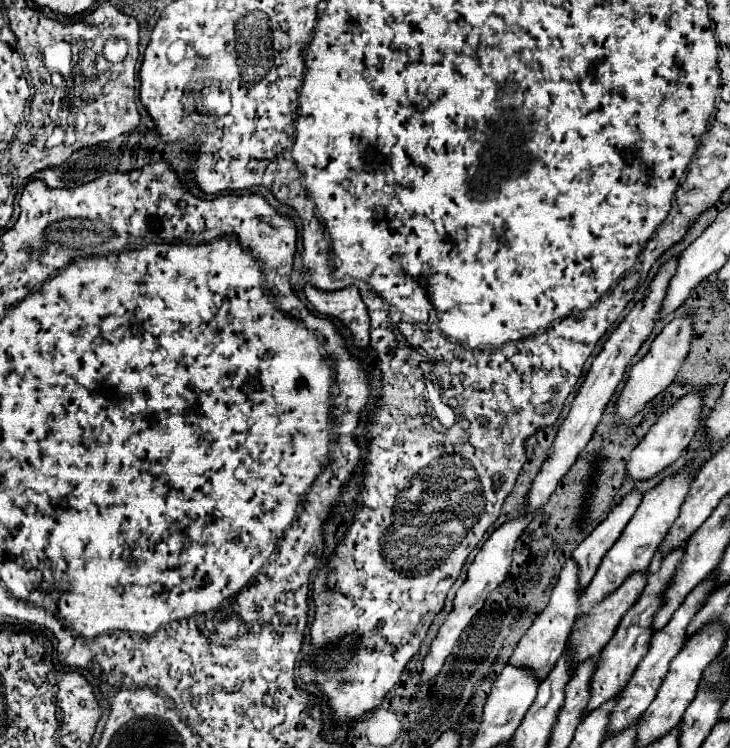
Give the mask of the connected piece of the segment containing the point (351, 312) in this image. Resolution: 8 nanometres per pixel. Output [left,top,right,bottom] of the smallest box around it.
[305,284,369,348]

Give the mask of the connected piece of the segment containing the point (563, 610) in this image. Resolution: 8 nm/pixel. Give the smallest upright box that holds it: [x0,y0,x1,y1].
[509,558,579,680]

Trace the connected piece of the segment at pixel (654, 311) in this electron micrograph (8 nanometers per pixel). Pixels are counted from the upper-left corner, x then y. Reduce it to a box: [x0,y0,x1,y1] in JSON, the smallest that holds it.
[527,258,679,510]

